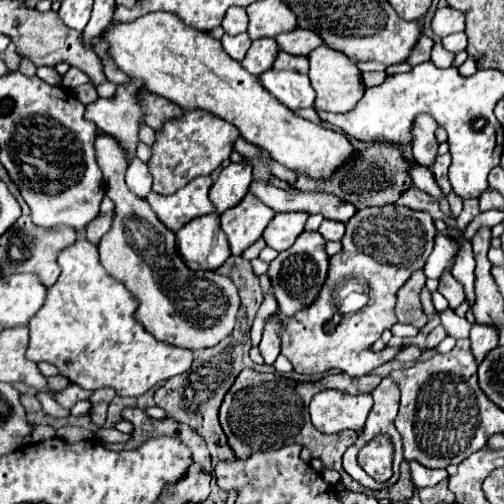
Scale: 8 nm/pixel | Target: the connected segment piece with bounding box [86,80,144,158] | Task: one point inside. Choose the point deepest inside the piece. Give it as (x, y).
(120, 116)

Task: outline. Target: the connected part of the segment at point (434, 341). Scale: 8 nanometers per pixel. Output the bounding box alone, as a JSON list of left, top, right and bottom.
[426,326,448,348]

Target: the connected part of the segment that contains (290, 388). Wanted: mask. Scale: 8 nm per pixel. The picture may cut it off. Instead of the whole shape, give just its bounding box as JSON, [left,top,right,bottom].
[220,370,414,502]

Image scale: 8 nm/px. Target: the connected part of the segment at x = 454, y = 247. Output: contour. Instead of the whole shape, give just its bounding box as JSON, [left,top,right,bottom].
[424,234,460,280]

